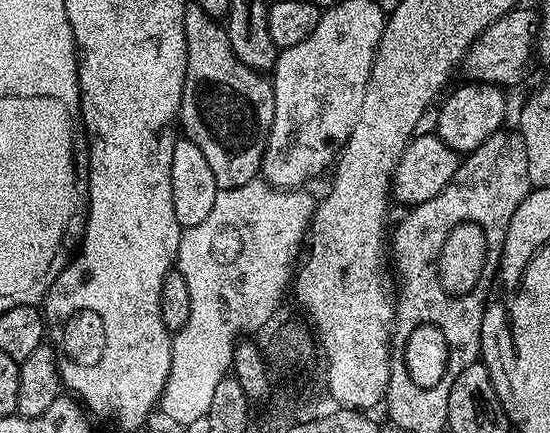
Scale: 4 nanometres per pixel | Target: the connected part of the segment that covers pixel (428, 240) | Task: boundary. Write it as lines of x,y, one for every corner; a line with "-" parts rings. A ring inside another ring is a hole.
503,127
495,135
487,138
474,153
462,160
455,171
453,181
435,195
435,199
427,199
427,203
414,205
409,213
391,233
391,261
395,273
403,280
409,281
405,290
400,290
399,300
395,305
398,318
409,313
409,321
398,320
391,330
391,343
399,343
399,347
407,347
407,339
416,325
434,325
443,331
443,339
447,339
447,369
439,383
424,390
418,386
407,372
407,363
391,365
389,375
389,392
385,394
383,409
386,414
392,409
447,409
447,399
451,391
451,383
463,371
463,367
471,367
481,356
481,328
483,315
487,308
487,298
495,285
495,278
501,268
501,252
505,246
507,227
511,223
511,215
515,215
515,207
523,203
523,199
531,191
527,175
527,143
523,143
520,132
-
469,222
481,225
486,235
486,259
479,275
478,282
466,294
453,296
440,286
437,278
437,261
443,251
444,241
456,225

